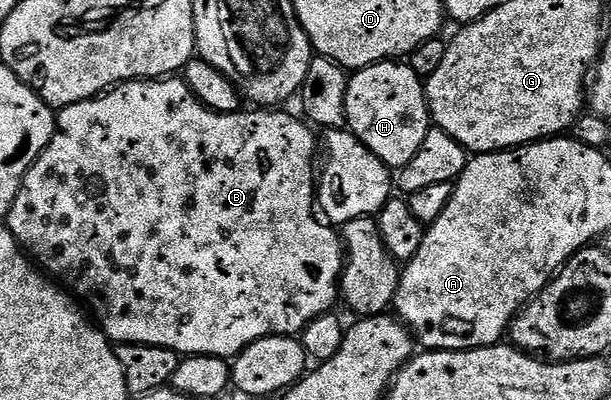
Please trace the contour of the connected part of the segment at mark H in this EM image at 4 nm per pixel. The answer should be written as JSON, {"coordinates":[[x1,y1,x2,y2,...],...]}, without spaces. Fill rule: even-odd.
{"coordinates":[[398,58,382,60,367,68,357,69,346,81,346,122,356,139,368,146,368,150,372,150,372,154,376,154,376,158,380,158,380,162,384,162,387,168,402,168,408,162,412,162,412,158,416,158,420,142,424,142,432,127,423,77,418,76,408,62]]}

